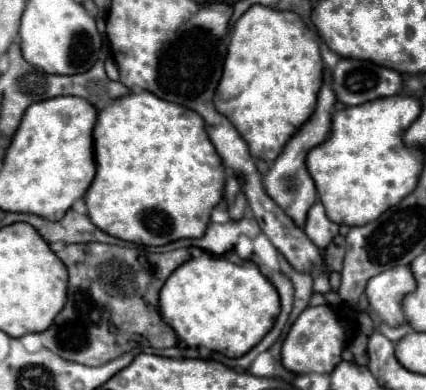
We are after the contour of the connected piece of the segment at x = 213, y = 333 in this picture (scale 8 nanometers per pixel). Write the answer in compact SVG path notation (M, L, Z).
M203 253L179 265L159 291L163 321L189 347L207 347L227 357L241 357L255 347L279 315L279 295L253 261L231 261L235 253Z

